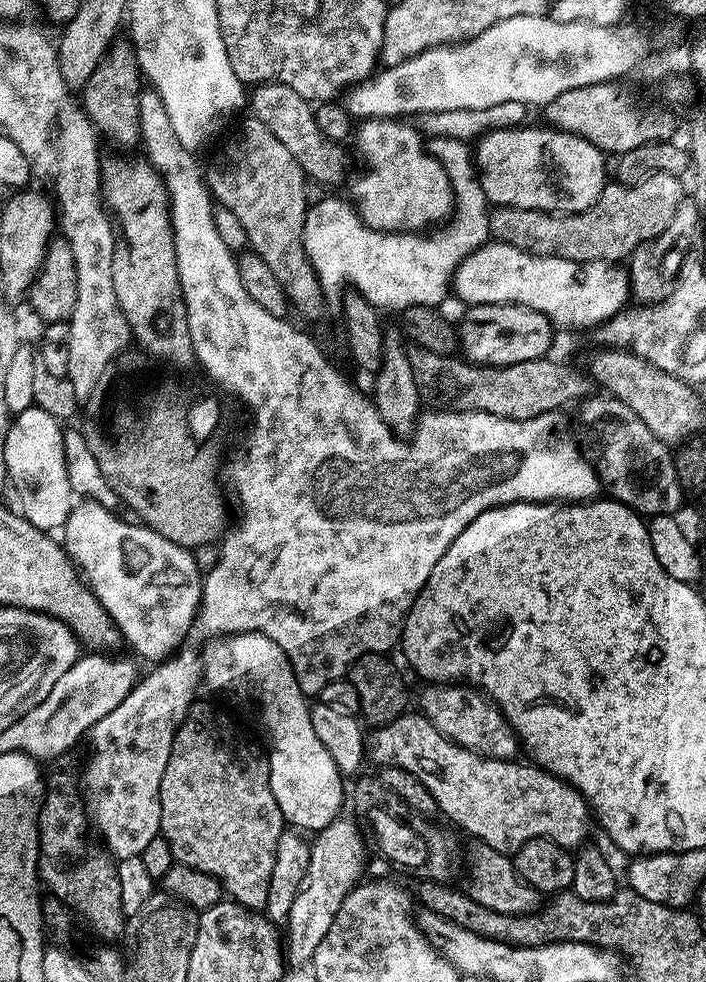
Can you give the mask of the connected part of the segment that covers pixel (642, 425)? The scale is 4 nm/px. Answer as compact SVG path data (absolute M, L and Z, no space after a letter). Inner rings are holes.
M594 396L583 405L585 408L580 416L596 424L596 432L600 435L598 474L607 491L608 488L612 491L609 492L611 499L635 508L648 518L660 513L675 513L682 489L676 477L676 461L669 445L654 438L646 422L642 422L642 418L638 418L638 414L634 414L634 410L630 410L621 400Z

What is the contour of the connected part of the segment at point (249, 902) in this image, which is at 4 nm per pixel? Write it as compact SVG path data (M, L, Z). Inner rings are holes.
M193 703L189 708L172 739L170 762L166 762L166 774L162 774L160 787L160 836L169 844L175 863L213 876L237 905L264 910L268 906L268 883L278 855L276 843L280 840L280 831L286 828L282 810L270 790L268 758L261 745L259 748L240 737L230 717L223 716L212 704L200 703Z

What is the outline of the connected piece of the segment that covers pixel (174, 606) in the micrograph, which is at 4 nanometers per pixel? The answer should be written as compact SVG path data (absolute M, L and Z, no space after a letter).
M84 498L73 503L62 529L64 551L82 573L98 602L102 602L108 611L108 617L116 623L123 643L129 644L137 652L137 657L145 656L151 662L167 660L181 647L180 643L187 638L192 624L194 628L194 621L200 611L202 568L196 565L196 560L192 557L195 555L189 549L170 542L170 538L162 538L162 534L145 524L131 524L116 515L120 514L104 508L95 500Z

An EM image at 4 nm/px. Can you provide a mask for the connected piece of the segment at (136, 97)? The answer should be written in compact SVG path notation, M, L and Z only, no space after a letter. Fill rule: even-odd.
M117 39L111 45L100 64L90 74L87 84L82 89L82 107L85 114L92 120L94 128L114 143L128 148L142 136L140 127L140 94L142 91L142 73L136 63L135 51L127 39Z

